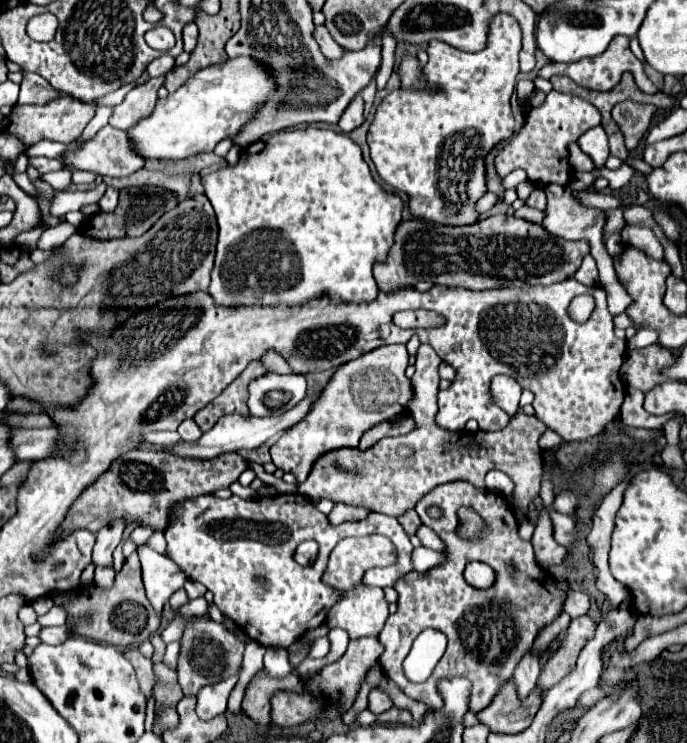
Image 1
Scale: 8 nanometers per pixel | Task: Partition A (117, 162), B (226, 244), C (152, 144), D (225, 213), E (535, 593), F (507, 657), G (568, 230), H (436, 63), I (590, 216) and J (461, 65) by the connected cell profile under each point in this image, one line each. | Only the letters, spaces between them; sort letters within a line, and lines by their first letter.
A
B D
C
E F
G I
H J

